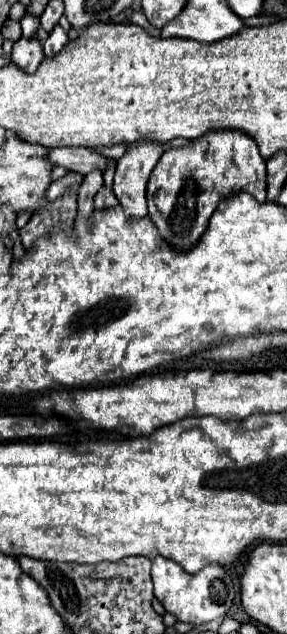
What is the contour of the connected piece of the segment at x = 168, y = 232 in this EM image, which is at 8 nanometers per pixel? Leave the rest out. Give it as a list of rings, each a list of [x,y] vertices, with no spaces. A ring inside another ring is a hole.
[[[211,131],[187,147],[167,149],[161,155],[147,185],[149,219],[165,243],[187,253],[199,243],[221,199],[249,193],[257,203],[265,203],[265,185],[265,159],[261,159],[255,141],[241,131]]]

